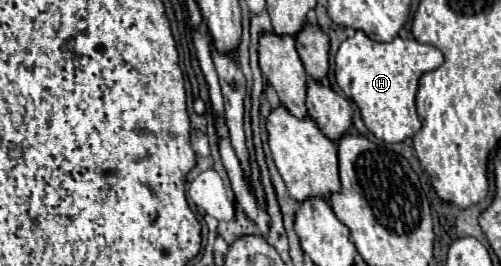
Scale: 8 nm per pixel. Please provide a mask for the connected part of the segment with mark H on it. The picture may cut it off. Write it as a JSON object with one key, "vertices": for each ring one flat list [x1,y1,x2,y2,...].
{"vertices":[[357,30,353,38,347,38,335,58,335,78,347,98,351,98,363,116,365,126,383,142,403,142,411,138,419,128,419,116,415,110,417,80,421,74,435,70,443,64,443,54,435,46,421,44,417,40,395,38,391,42,371,40,367,34]]}

